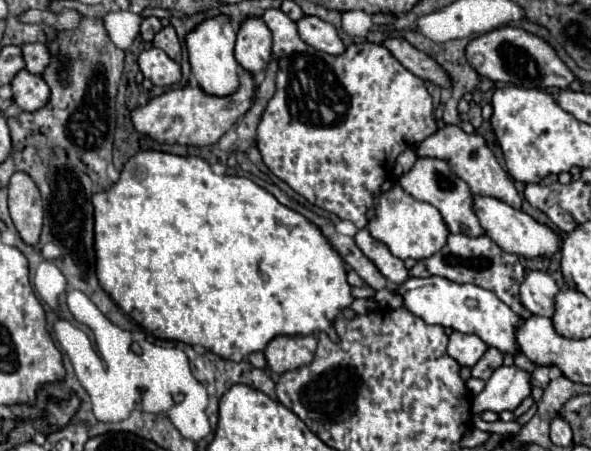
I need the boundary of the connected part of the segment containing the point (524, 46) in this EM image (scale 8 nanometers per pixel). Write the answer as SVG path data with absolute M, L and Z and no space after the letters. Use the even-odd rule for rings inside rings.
M503 26L473 38L465 54L473 70L479 76L485 76L493 82L513 84L521 88L561 88L563 90L575 80L567 64L557 56L557 52L543 38L513 26ZM471 56L481 56L481 58L471 58Z

